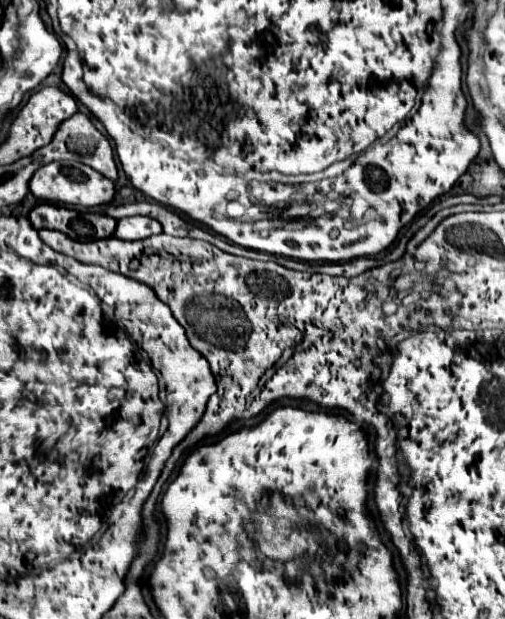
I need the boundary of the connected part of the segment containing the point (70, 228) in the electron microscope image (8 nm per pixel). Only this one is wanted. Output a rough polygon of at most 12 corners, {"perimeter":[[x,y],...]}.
{"perimeter":[[39,203],[35,229],[61,231],[75,241],[113,237],[117,219]]}

